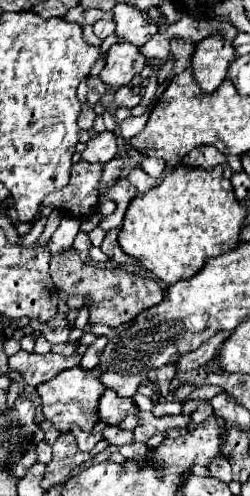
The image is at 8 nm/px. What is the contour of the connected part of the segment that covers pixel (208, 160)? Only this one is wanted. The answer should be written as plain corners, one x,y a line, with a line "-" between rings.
200,146
194,148
186,158
184,158
186,166
202,166
202,168
214,168
216,164
224,166
224,178
232,176
230,166
226,164
226,156
220,150
214,150
212,146

